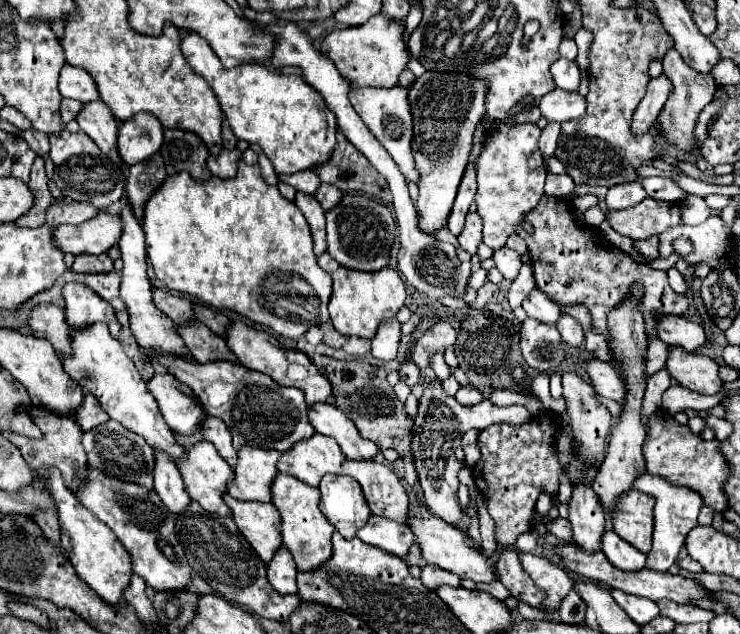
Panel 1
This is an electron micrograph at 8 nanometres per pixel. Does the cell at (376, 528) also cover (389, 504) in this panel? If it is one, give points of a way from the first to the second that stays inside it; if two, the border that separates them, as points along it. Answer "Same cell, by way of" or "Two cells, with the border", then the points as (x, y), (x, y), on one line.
Two cells, with the border (372, 515), (376, 515), (378, 516), (378, 518), (392, 519), (394, 522), (408, 525)

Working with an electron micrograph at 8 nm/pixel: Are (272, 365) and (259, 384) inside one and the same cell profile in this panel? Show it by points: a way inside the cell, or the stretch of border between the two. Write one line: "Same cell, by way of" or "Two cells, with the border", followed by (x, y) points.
Two cells, with the border (238, 364), (247, 369), (260, 371), (262, 374), (268, 375), (275, 383), (283, 387), (294, 387), (303, 391), (308, 407)

